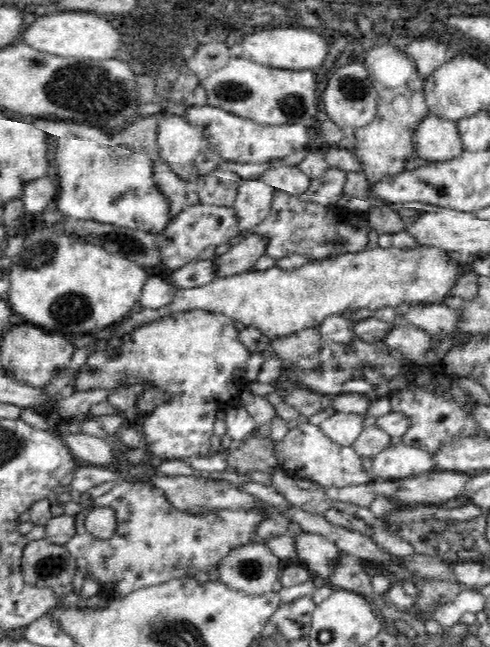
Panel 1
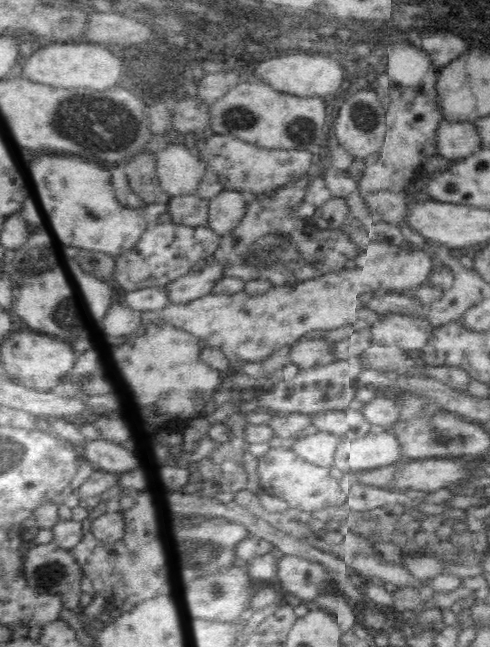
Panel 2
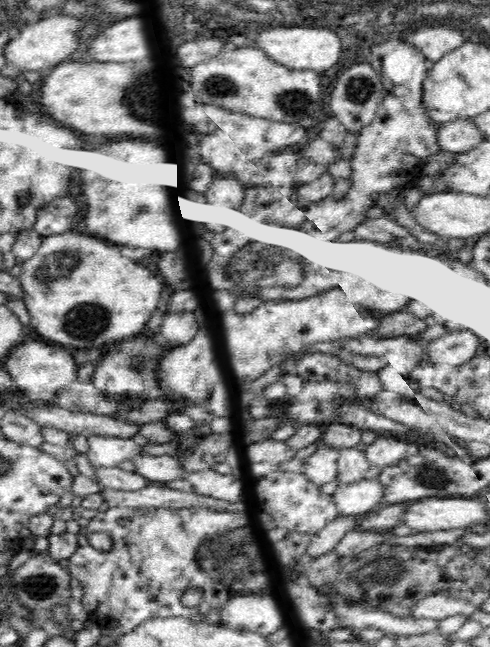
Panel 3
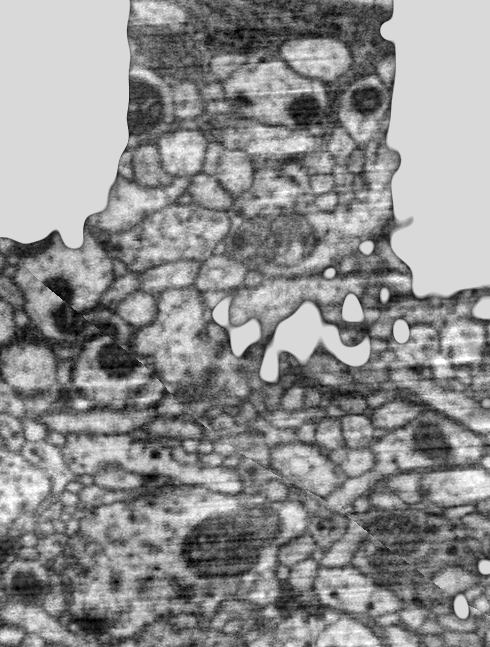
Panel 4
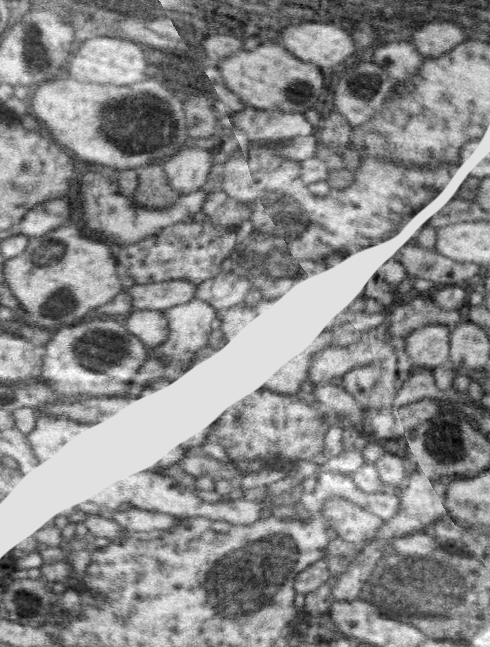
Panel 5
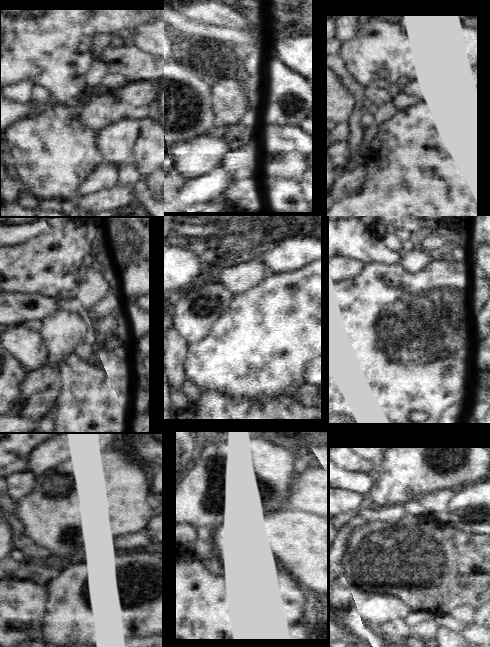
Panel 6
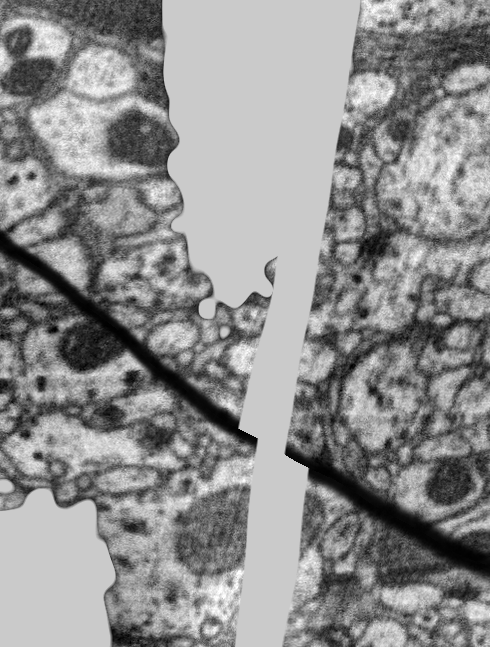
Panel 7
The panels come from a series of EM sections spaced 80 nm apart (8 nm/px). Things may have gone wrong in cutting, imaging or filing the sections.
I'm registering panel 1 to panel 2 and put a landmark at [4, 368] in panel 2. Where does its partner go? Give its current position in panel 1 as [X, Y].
[3, 365]

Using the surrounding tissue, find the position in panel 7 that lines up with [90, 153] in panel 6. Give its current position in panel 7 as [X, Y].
[412, 399]

